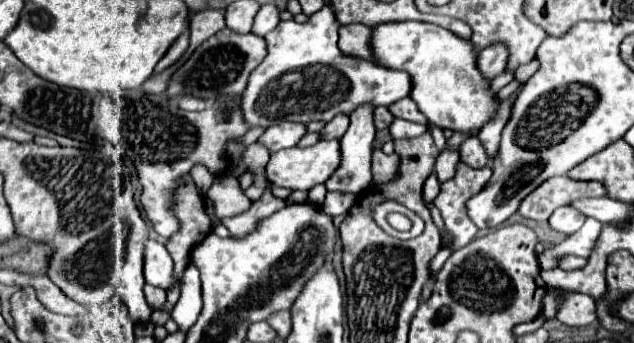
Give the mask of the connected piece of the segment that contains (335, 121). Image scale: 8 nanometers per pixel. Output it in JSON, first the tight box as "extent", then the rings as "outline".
{"extent":[320,114,350,140],"outline":[[[338,114],[336,118],[332,118],[324,130],[320,132],[322,140],[334,140],[334,138],[342,138],[344,132],[348,130],[348,124],[350,124],[350,116],[348,114]]]}

